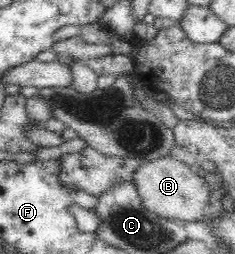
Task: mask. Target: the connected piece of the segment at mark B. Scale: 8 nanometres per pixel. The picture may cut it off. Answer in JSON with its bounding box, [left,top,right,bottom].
[132,157,209,221]

